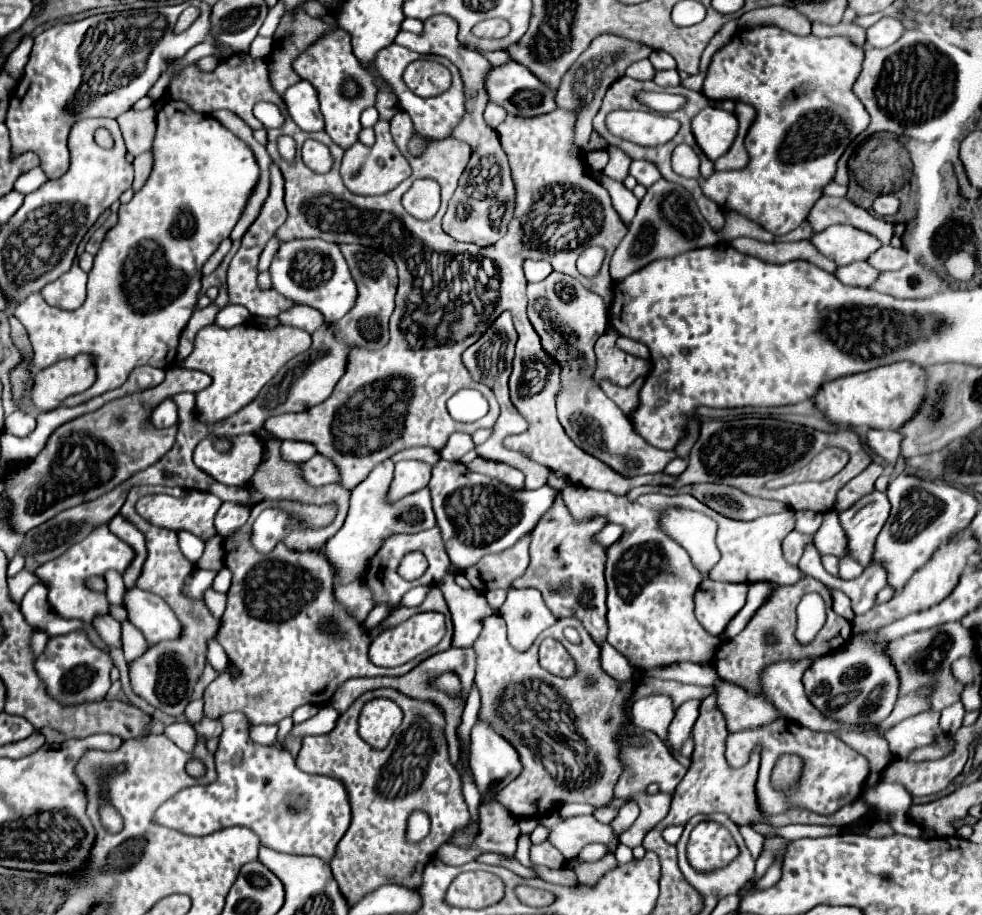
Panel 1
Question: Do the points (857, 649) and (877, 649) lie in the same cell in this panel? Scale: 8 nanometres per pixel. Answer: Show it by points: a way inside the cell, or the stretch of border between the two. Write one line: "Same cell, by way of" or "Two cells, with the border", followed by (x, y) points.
Same cell, by way of (867, 652)

